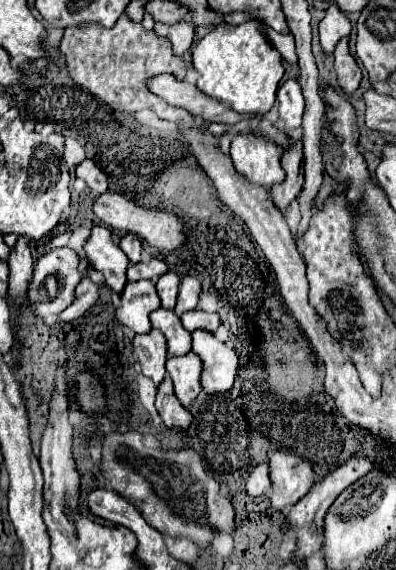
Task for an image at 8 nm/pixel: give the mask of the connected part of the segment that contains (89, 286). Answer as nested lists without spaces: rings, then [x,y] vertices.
[[[83,277],[75,289],[73,303],[59,315],[59,321],[71,323],[71,321],[83,317],[95,305],[95,301],[97,301],[97,285],[89,277]]]

